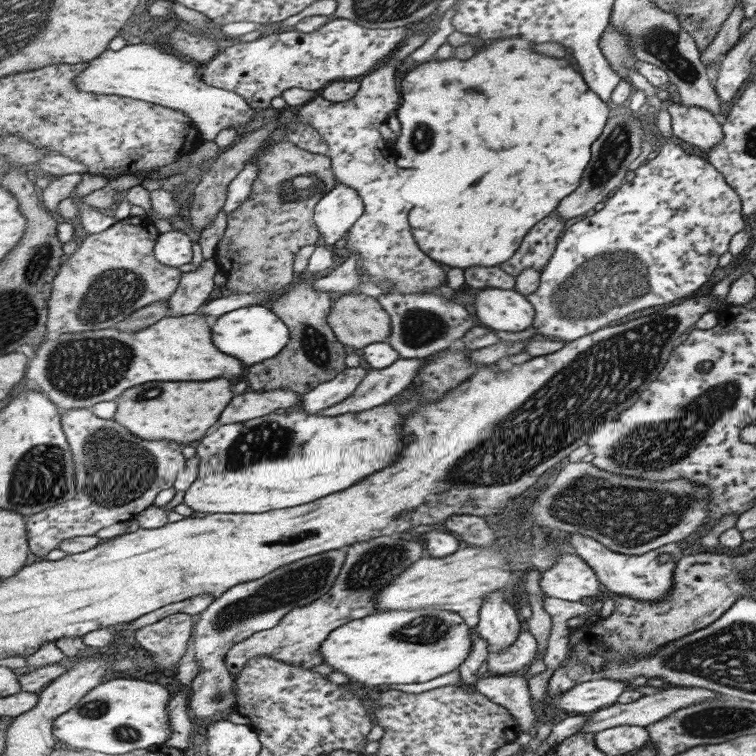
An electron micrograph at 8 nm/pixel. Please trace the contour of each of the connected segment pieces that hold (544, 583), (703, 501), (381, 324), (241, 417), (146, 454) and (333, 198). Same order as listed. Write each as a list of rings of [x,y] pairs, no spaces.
[[[568,549],[556,556],[556,563],[540,578],[540,589],[550,598],[561,598],[571,602],[591,601],[601,595],[601,582],[586,559]]]
[[[585,460],[568,463],[561,468],[528,510],[531,522],[548,528],[554,535],[583,534],[615,552],[631,556],[641,556],[679,542],[705,522],[706,508],[713,494],[706,486],[690,480],[635,480],[603,472]]]
[[[359,292],[337,296],[327,320],[337,338],[350,349],[363,349],[375,342],[385,342],[392,333],[392,318],[382,303],[377,298]]]
[[[271,390],[263,392],[249,392],[241,394],[231,402],[231,406],[223,412],[221,418],[212,430],[217,430],[223,424],[233,422],[247,422],[255,418],[264,417],[277,410],[289,408],[302,402],[303,394],[294,390]]]
[[[87,408],[64,410],[62,425],[74,454],[77,496],[66,503],[27,517],[30,547],[40,557],[47,556],[55,548],[59,549],[59,544],[67,539],[91,536],[117,522],[137,519],[140,512],[147,510],[155,502],[161,490],[167,490],[176,483],[179,472],[187,466],[183,444],[167,439],[154,441],[139,438],[114,418],[99,418]]]
[[[338,183],[316,206],[315,220],[319,233],[331,247],[343,239],[362,217],[366,204],[358,190]]]

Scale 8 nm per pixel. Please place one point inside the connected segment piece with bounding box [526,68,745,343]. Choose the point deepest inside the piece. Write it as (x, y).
(657, 238)

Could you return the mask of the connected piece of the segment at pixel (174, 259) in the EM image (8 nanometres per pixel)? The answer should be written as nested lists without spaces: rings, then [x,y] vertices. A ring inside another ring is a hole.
[[[178,230],[160,234],[154,252],[165,266],[178,267],[193,262],[193,242]]]

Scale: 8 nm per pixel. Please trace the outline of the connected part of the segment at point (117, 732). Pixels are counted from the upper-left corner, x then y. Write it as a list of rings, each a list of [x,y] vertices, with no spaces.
[[[111,676],[98,688],[94,688],[86,697],[83,697],[81,701],[78,702],[77,706],[74,706],[67,714],[63,714],[63,716],[59,716],[57,720],[55,720],[55,724],[53,724],[53,731],[54,735],[59,739],[59,742],[65,742],[73,748],[78,748],[83,750],[93,750],[95,752],[103,752],[108,755],[122,755],[127,754],[128,752],[137,750],[137,749],[149,749],[149,748],[156,748],[158,746],[162,746],[166,748],[166,742],[171,738],[172,728],[171,723],[169,723],[169,709],[168,704],[169,701],[173,700],[174,695],[165,688],[165,686],[161,686],[161,684],[153,683],[152,681],[148,680],[139,680],[133,678],[115,678],[115,680],[111,680]]]

